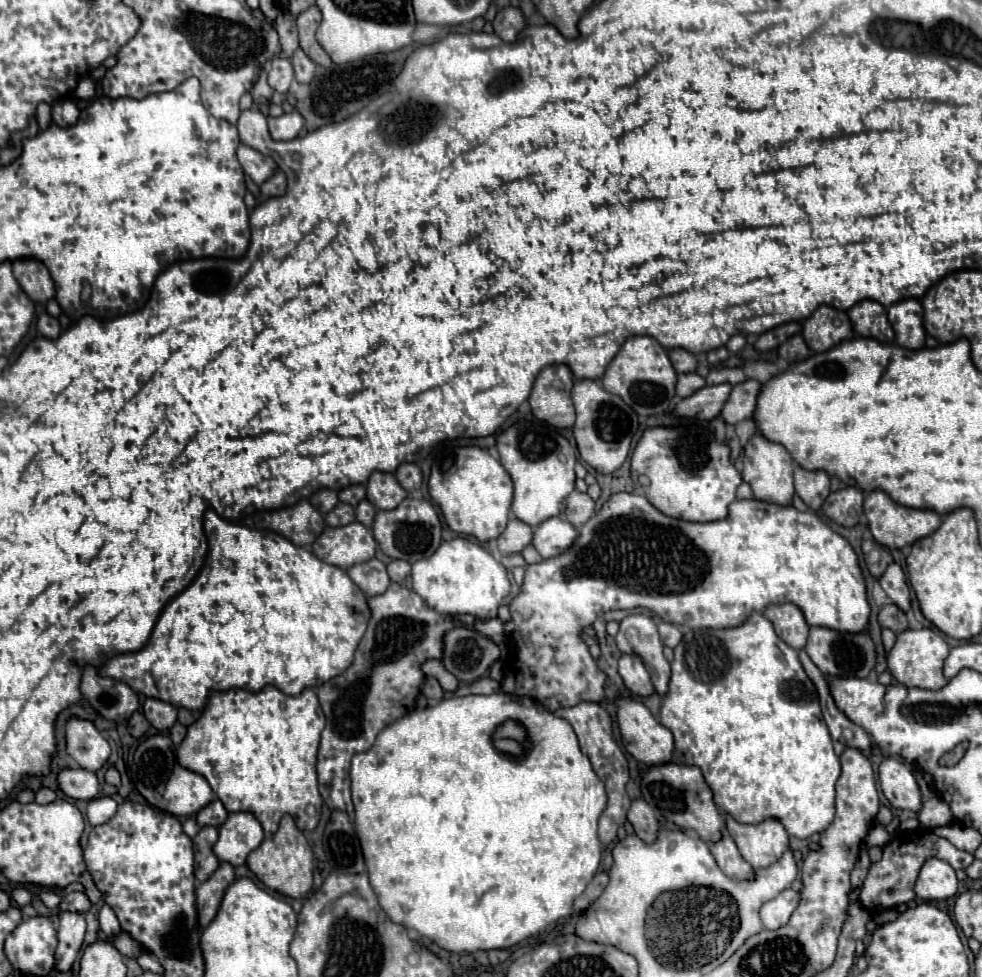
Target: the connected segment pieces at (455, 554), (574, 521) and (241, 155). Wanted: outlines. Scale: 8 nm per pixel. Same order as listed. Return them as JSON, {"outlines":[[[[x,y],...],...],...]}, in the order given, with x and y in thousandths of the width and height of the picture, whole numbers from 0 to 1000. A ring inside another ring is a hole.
{"outlines":[[[[462,551],[458,555],[450,555],[438,571],[420,577],[420,602],[448,628],[479,628],[483,633],[497,635],[505,633],[511,614],[519,608],[519,592],[517,583],[489,557],[483,557],[477,551]]],[[[585,502],[585,504],[578,508],[578,512],[576,512],[576,524],[574,524],[574,528],[576,528],[576,532],[578,532],[582,538],[589,540],[591,536],[599,534],[599,530],[603,528],[605,522],[607,522],[605,512],[603,512],[599,506]]],[[[244,147],[244,151],[242,151],[242,164],[244,164],[248,176],[251,176],[261,188],[271,186],[271,184],[283,174],[281,166],[279,166],[275,160],[269,160],[269,158],[265,158],[263,154],[253,151],[251,147]]]]}

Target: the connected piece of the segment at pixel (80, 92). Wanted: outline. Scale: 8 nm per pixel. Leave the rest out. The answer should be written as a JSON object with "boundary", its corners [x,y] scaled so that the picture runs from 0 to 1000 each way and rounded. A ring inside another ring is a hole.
{"boundary":[[[92,80],[81,82],[81,86],[79,86],[79,90],[77,90],[77,100],[92,102],[96,96],[98,96],[98,86],[96,86],[96,82],[92,82]]]}

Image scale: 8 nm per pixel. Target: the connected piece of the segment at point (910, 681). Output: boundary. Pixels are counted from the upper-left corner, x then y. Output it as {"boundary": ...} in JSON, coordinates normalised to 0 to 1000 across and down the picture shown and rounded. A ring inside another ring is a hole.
{"boundary":[[[947,643],[921,645],[912,651],[912,659],[904,669],[904,686],[916,700],[921,700],[925,704],[933,702],[933,704],[943,704],[943,706],[957,706],[963,700],[959,682],[961,682],[965,667],[967,667],[967,663],[955,647],[951,647]]]}

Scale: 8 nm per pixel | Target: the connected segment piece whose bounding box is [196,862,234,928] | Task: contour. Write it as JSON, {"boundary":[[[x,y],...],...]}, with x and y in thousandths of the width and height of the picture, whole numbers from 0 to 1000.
{"boundary":[[[226,882],[222,890],[206,905],[200,907],[200,931],[202,931],[202,948],[210,950],[226,923],[228,911],[238,903],[238,888],[232,882]]]}

